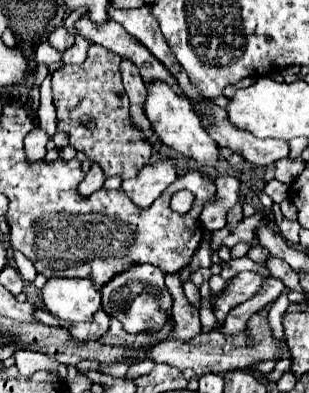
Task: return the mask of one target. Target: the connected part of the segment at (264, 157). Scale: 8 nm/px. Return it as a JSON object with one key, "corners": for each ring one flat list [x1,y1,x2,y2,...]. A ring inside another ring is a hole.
{"corners":[[207,102,201,114,209,114,209,118,213,118,215,122,213,126,207,128,215,144,219,148,229,148,231,152,239,154,245,162,251,162,255,166,267,166,279,158,289,156,289,142,259,140,259,138,253,138,253,134,245,134,243,130,229,126,229,122,225,122,225,114,221,114,221,108,211,102]]}

